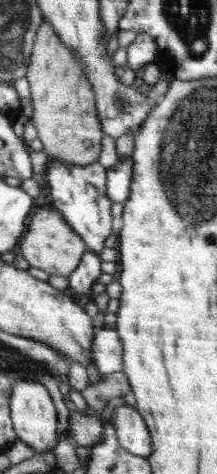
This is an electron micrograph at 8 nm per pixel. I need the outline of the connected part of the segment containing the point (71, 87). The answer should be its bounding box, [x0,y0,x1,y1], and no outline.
[26,19,102,166]

